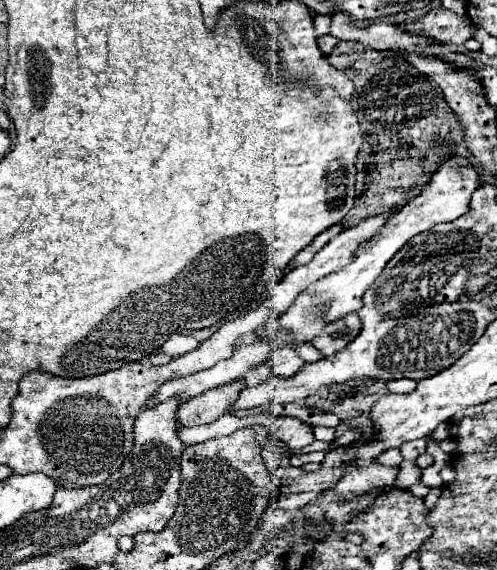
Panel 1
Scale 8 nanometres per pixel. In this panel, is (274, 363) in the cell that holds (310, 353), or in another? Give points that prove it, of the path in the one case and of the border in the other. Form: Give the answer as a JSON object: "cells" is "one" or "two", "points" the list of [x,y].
{"cells":"two","points":[[296,346],[296,352],[301,356],[301,359],[304,359],[306,362]]}

